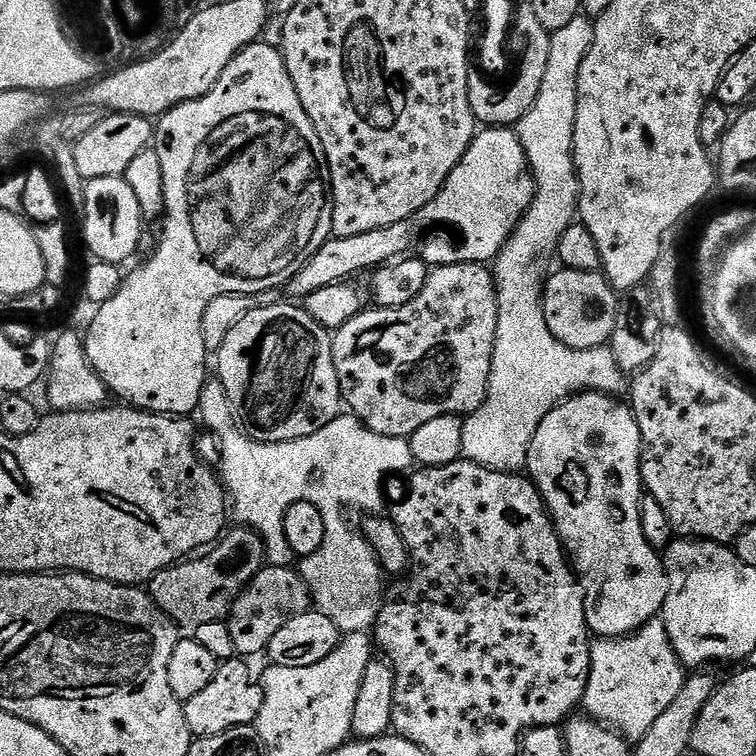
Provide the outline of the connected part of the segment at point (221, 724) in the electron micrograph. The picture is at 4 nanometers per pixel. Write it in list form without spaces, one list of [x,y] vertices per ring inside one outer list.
[[[240,658],[223,661],[217,667],[214,678],[206,690],[194,694],[184,704],[184,717],[186,726],[192,732],[193,737],[217,736],[223,732],[244,730],[247,726],[255,725],[258,714],[262,710],[264,690],[259,683],[252,681],[252,672]]]

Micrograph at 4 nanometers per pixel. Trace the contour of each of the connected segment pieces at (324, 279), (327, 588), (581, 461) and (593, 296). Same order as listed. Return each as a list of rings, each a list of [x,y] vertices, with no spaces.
[[[508,126],[485,127],[477,131],[460,164],[454,166],[438,195],[426,207],[412,213],[409,220],[386,226],[382,230],[354,234],[354,238],[332,236],[303,261],[299,269],[301,272],[287,281],[288,288],[296,298],[309,296],[314,290],[347,281],[352,278],[348,276],[363,268],[378,268],[390,260],[415,253],[424,235],[422,256],[429,265],[487,265],[495,261],[535,196],[536,183],[532,177],[532,167],[528,164],[526,150],[522,150],[522,142],[516,137],[515,131]]]
[[[209,379],[199,389],[199,394],[198,416],[204,419],[205,426],[220,443],[218,475],[224,485],[231,515],[237,516],[241,525],[254,529],[262,538],[264,559],[271,567],[287,568],[293,563],[294,553],[290,550],[290,542],[286,542],[286,510],[299,500],[318,506],[326,522],[326,538],[322,538],[322,544],[298,564],[311,603],[315,611],[326,614],[326,618],[338,626],[341,634],[371,633],[380,612],[386,576],[363,531],[359,527],[351,528],[344,517],[344,508],[358,508],[366,514],[381,511],[386,474],[405,471],[400,465],[403,437],[370,431],[351,412],[342,412],[306,438],[286,442],[258,440],[242,427],[219,379]]]
[[[585,390],[579,394],[572,394],[551,408],[542,418],[534,438],[528,444],[527,475],[530,477],[540,496],[544,499],[544,507],[552,517],[556,532],[560,535],[560,543],[564,545],[565,553],[570,557],[570,563],[584,589],[584,609],[588,631],[596,638],[623,638],[640,631],[645,624],[653,623],[664,611],[666,594],[668,593],[668,578],[664,571],[664,561],[661,553],[654,546],[646,542],[646,534],[642,534],[640,521],[640,497],[642,495],[642,481],[640,478],[640,431],[638,422],[634,418],[631,407],[627,403],[619,404],[617,397],[612,394]]]
[[[561,267],[544,282],[544,317],[554,338],[566,346],[588,350],[603,348],[611,341],[618,293],[603,271]]]

